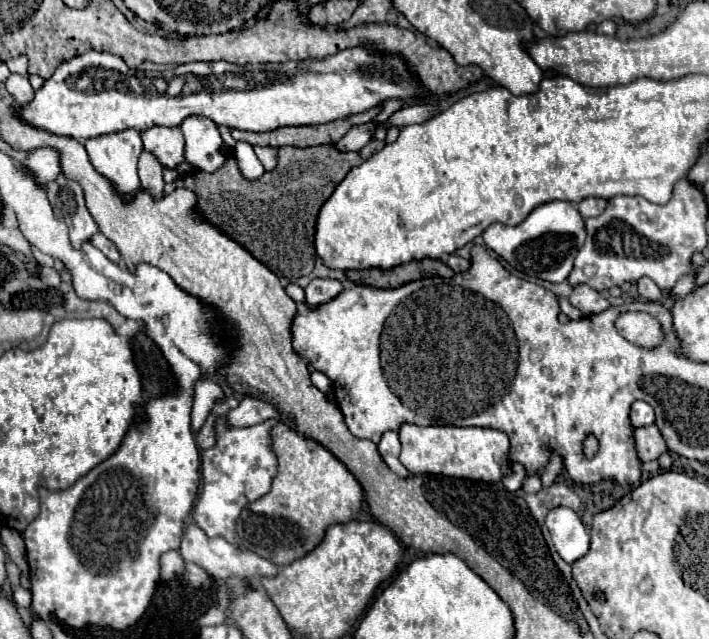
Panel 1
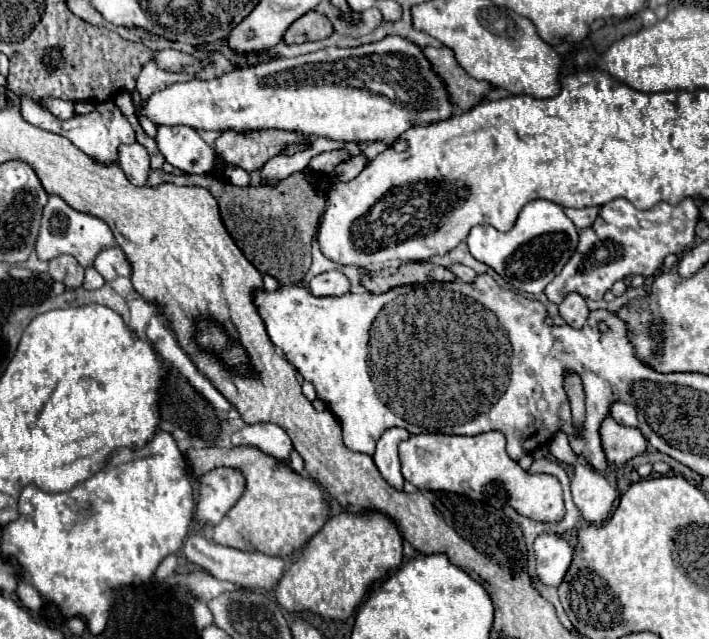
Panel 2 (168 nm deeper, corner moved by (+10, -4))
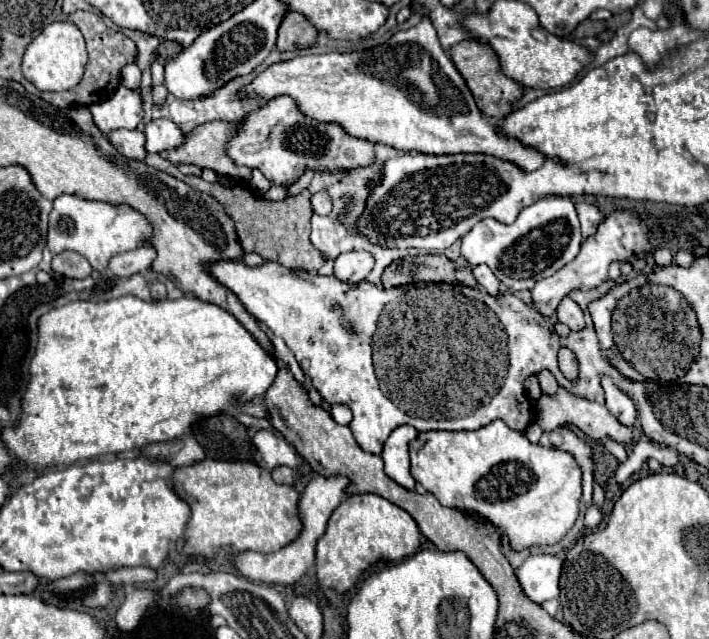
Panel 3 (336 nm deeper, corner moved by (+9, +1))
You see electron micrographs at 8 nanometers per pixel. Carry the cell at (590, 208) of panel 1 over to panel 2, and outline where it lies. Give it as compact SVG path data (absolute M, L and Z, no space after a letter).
M590 206L590 208L564 208L566 216L576 224L576 228L588 228L596 220L600 206Z

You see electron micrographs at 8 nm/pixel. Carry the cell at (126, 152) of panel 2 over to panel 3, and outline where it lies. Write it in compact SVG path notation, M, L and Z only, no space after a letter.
M117 129L107 135L111 145L127 159L143 161L147 157L145 151L145 135L141 131L127 131L127 129Z

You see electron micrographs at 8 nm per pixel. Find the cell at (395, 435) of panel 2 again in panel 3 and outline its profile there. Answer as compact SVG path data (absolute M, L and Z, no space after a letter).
M399 425L397 429L391 431L381 453L385 473L405 489L413 489L415 485L415 479L409 473L409 453L407 453L407 445L415 437L417 431L411 425Z

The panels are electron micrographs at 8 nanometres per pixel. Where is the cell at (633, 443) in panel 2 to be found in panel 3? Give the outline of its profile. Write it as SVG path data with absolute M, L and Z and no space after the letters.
M559 387L557 397L545 397L545 395L541 395L541 399L537 401L537 409L539 409L539 413L537 413L537 423L541 425L543 431L553 431L553 429L563 427L563 425L567 425L567 423L573 423L575 427L579 427L579 429L581 429L591 441L595 441L595 443L599 443L599 441L603 441L603 439L611 439L611 441L617 441L617 443L621 443L621 445L627 445L627 443L631 443L631 439L633 439L631 429L625 427L625 425L621 425L621 423L609 413L609 409L607 409L605 405L597 405L597 403L593 403L593 401L573 397L573 395L569 395L569 393L567 393L565 389L561 389L561 387Z

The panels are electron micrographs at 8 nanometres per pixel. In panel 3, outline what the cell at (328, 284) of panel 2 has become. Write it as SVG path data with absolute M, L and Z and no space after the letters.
M351 251L351 253L343 253L335 259L333 265L333 277L349 283L349 285L357 285L359 281L363 281L369 271L373 269L373 257L365 251Z

